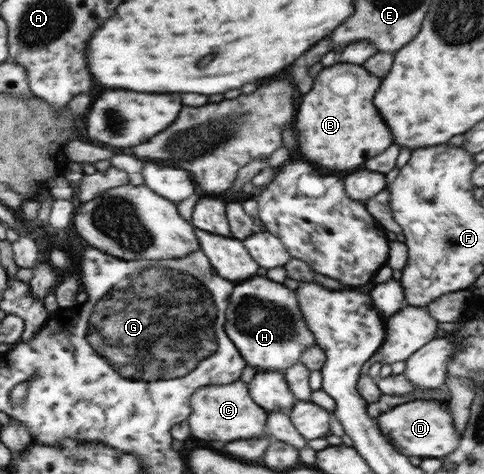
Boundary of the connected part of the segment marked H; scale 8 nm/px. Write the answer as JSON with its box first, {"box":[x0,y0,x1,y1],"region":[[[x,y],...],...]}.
{"box":[226,276,317,372],"region":[[[266,276],[250,278],[234,288],[227,311],[226,333],[239,348],[247,365],[256,372],[284,372],[302,362],[302,355],[308,347],[317,345],[296,293],[297,290],[288,289]]]}

